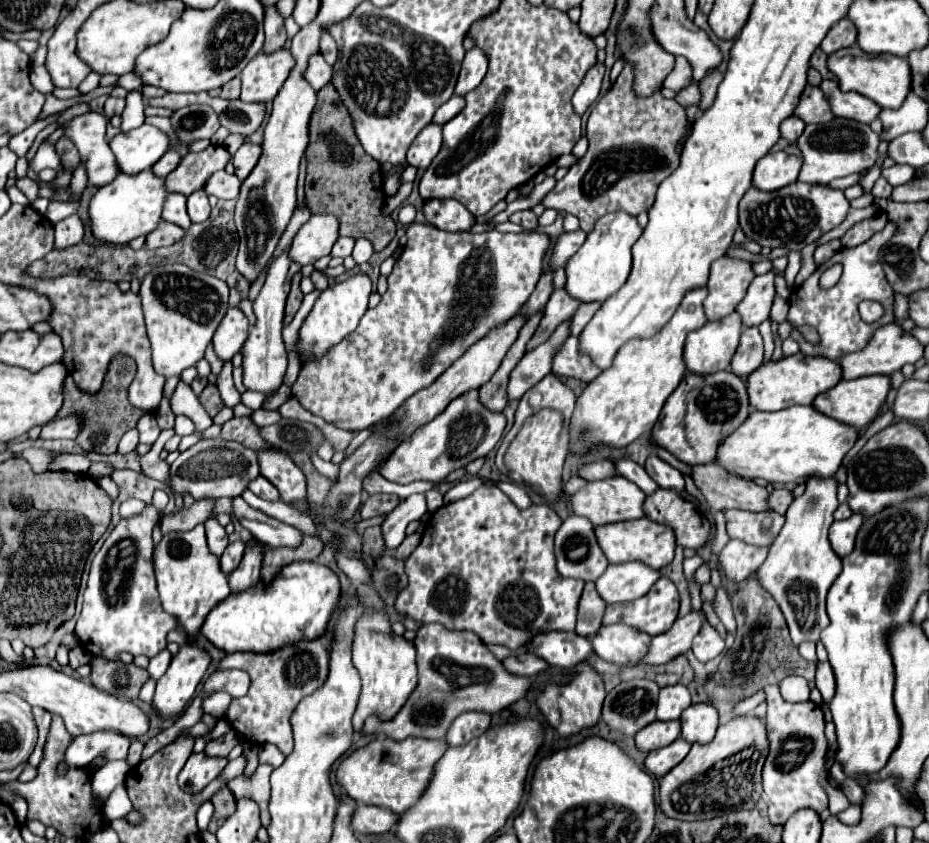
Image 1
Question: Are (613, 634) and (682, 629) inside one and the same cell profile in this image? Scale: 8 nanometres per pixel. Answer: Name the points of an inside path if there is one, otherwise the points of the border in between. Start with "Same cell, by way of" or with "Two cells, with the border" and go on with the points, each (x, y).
Two cells, with the border (636, 666), (641, 661), (641, 658), (644, 656), (644, 653), (647, 653), (648, 645), (651, 643), (652, 637)

